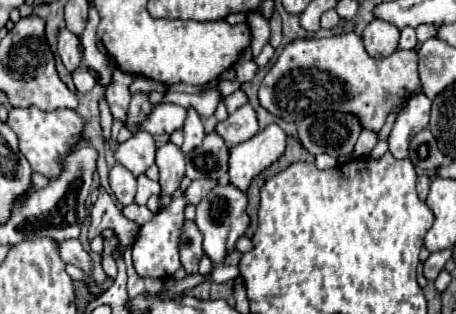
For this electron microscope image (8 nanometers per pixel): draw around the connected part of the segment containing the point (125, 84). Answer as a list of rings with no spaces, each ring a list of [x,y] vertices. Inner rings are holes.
[[[119,69],[113,75],[113,83],[105,91],[105,99],[111,107],[111,113],[115,119],[123,121],[127,119],[127,105],[129,105],[129,77],[127,73],[121,73]]]

